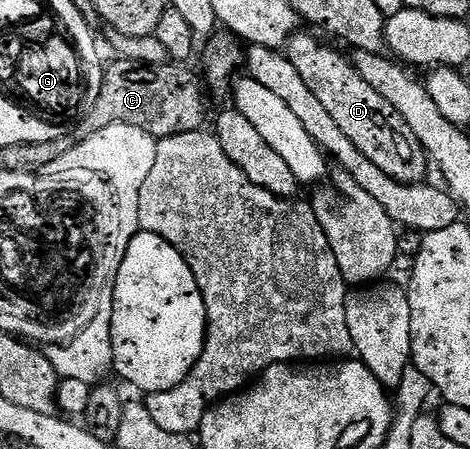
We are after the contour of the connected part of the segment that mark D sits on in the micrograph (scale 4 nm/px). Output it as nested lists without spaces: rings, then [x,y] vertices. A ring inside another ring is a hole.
[[[298,32],[287,43],[287,57],[306,81],[307,88],[318,97],[318,101],[322,101],[323,108],[334,117],[335,124],[367,160],[400,183],[426,181],[431,163],[418,136],[407,120],[359,75],[347,56],[345,58],[309,34]]]

